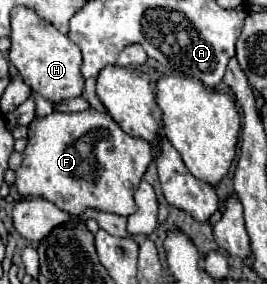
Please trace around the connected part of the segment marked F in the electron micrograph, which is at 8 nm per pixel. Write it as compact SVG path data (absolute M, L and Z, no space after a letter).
M88 108L84 112L52 112L44 118L36 118L28 126L28 144L22 152L22 164L16 170L16 188L22 196L40 196L54 202L60 210L80 216L86 208L106 210L118 216L130 216L136 212L134 188L138 188L148 164L152 162L152 146L126 134L106 112Z

